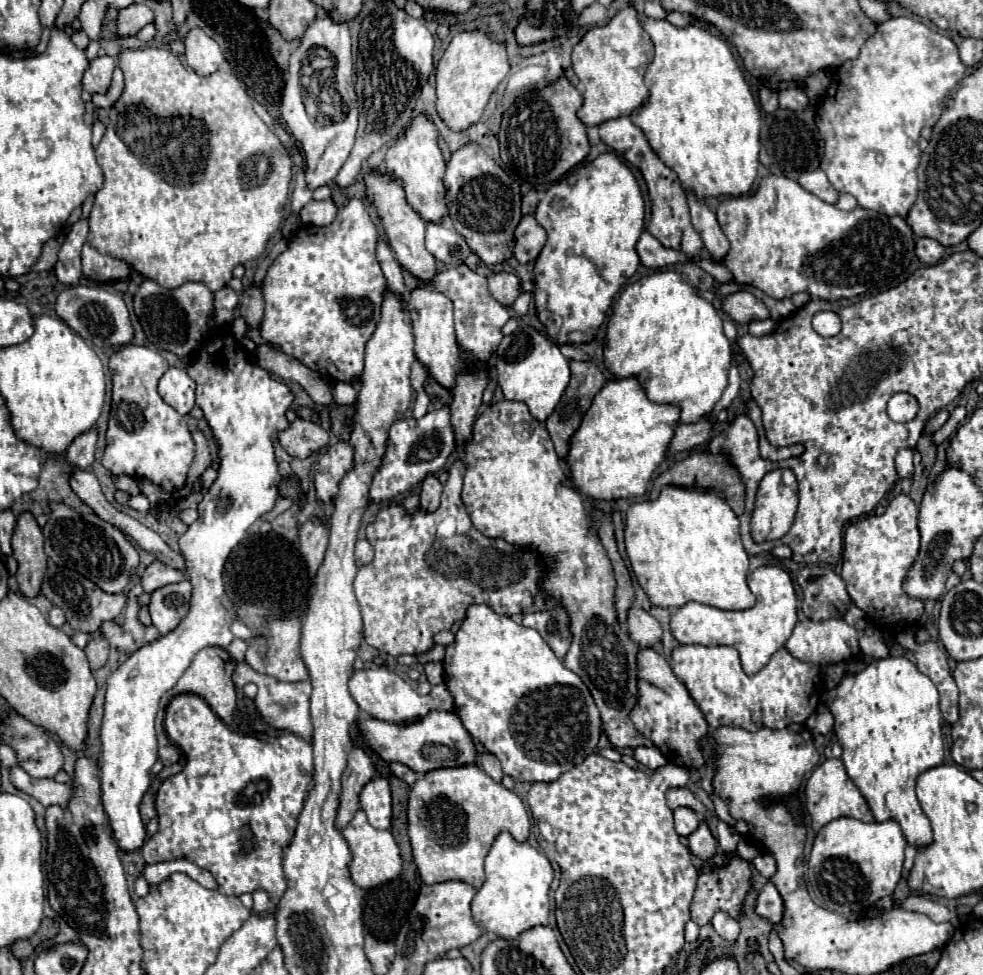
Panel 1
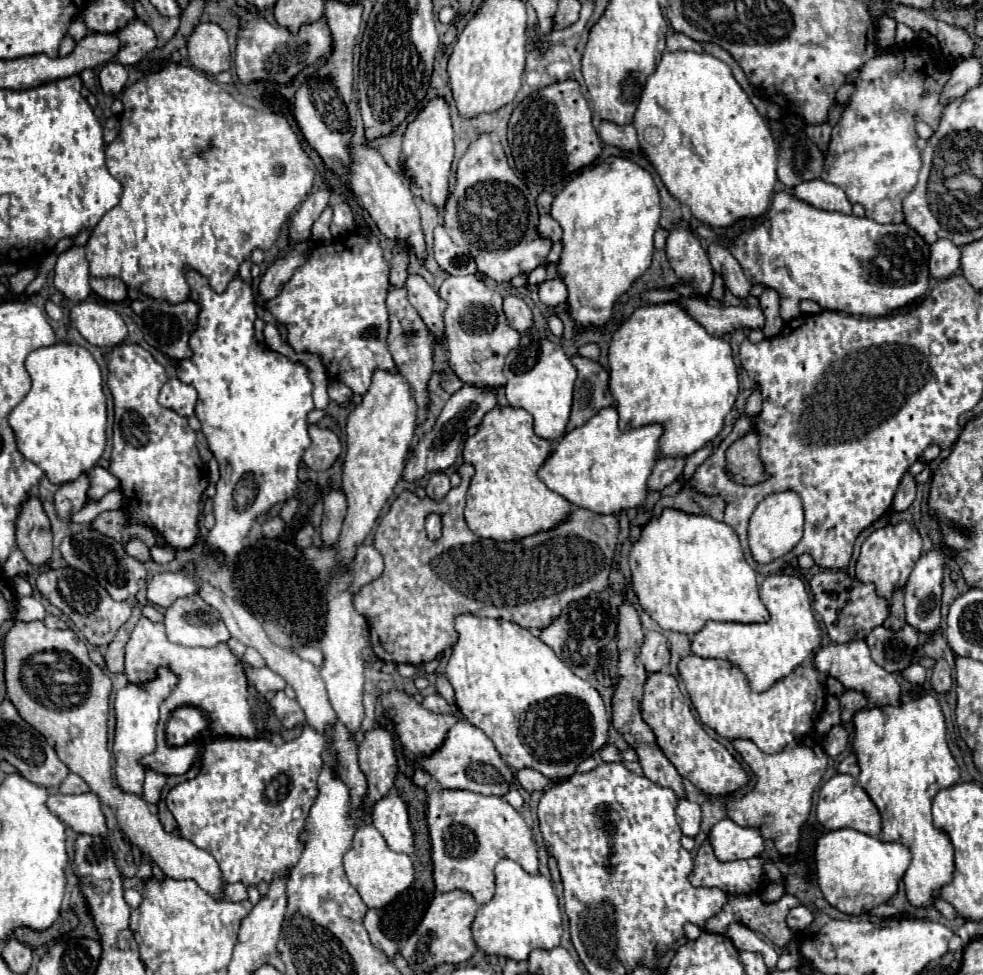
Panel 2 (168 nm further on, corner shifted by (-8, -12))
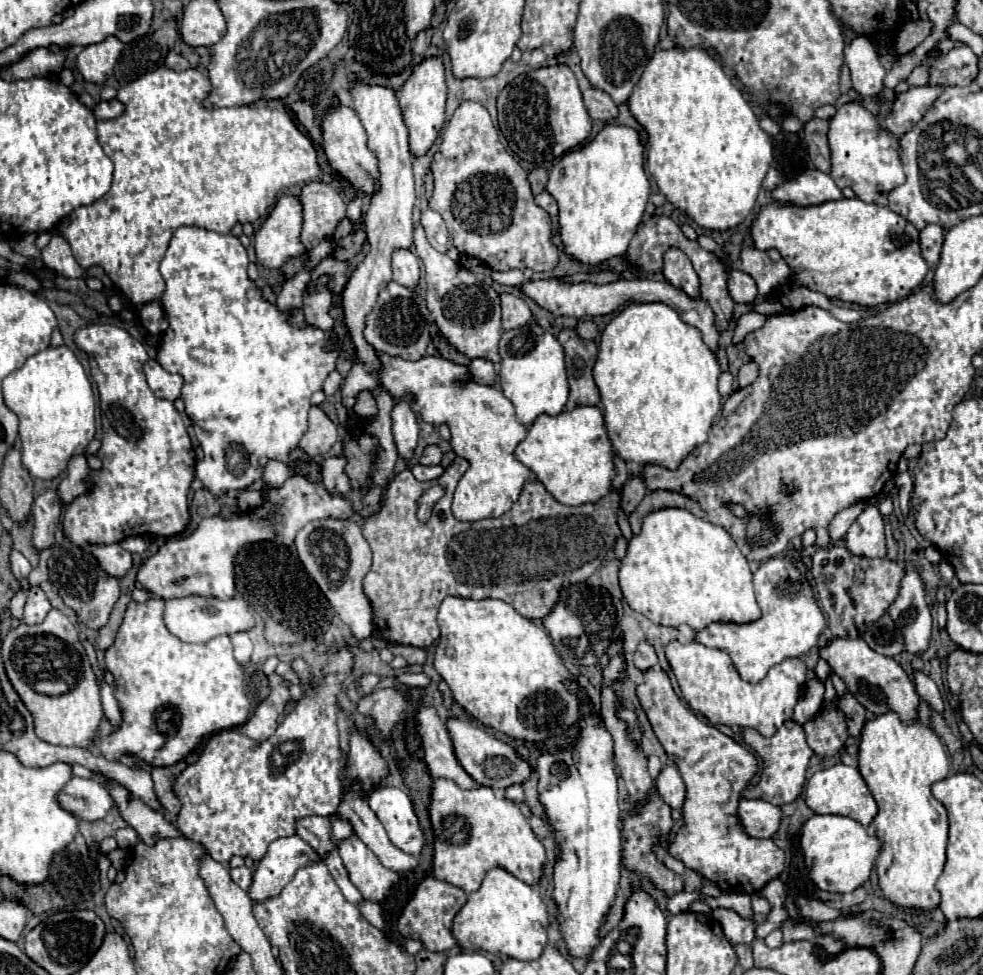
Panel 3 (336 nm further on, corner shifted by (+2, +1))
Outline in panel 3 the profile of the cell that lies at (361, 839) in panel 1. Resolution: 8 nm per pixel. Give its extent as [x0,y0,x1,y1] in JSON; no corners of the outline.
[340,836,398,902]

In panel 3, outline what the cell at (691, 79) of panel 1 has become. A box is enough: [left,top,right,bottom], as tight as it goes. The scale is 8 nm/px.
[628,48,772,230]

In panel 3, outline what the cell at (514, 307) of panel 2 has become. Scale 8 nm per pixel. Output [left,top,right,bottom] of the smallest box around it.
[500,294,532,330]

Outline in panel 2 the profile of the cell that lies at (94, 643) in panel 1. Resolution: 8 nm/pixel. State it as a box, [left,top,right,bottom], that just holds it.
[104,599,142,673]

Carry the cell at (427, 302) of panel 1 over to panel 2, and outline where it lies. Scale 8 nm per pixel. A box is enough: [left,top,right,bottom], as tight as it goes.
[406,275,446,339]

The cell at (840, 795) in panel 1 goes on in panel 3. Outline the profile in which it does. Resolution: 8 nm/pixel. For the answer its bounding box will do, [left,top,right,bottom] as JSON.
[806,764,878,826]

